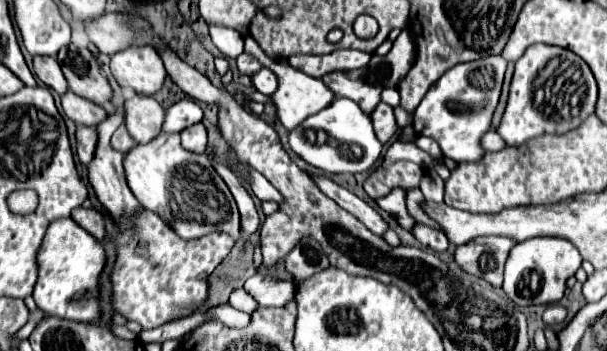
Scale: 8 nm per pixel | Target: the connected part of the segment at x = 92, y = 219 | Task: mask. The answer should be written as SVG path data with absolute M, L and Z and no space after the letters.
M75 208L73 212L71 212L71 218L81 226L81 228L85 228L89 234L93 234L97 240L103 240L105 238L105 220L103 220L103 216L101 216L101 212L99 210L95 210L95 208Z

